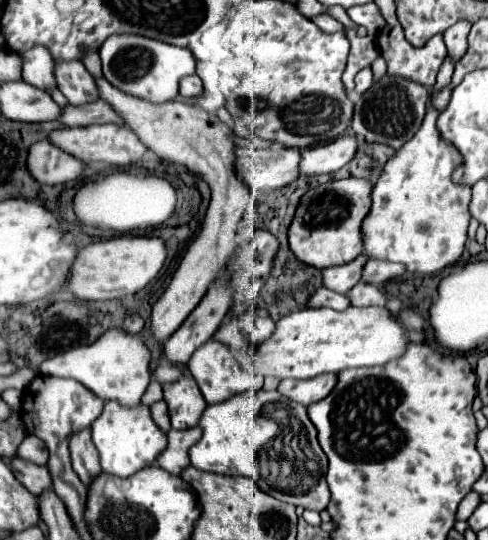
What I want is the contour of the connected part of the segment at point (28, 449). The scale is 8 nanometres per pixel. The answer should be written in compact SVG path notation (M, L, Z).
M27 435L23 439L23 443L17 449L17 455L35 463L35 465L47 465L47 457L49 457L45 443L41 439L35 439L33 435Z

